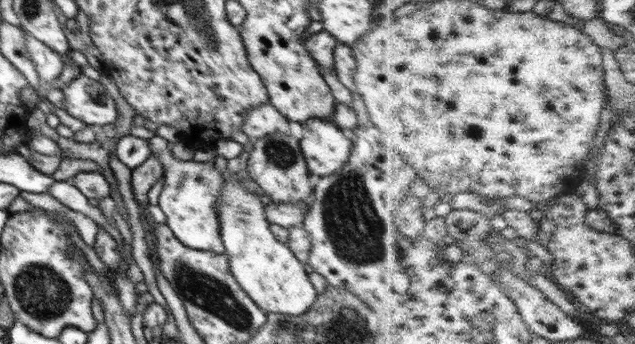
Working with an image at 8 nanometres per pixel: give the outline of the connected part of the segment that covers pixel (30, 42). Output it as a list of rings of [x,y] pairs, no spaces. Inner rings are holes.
[[[24,32],[23,36],[25,36],[25,48],[29,51],[29,58],[35,64],[40,81],[46,83],[56,81],[63,71],[65,56],[59,55],[51,47],[29,33]]]

